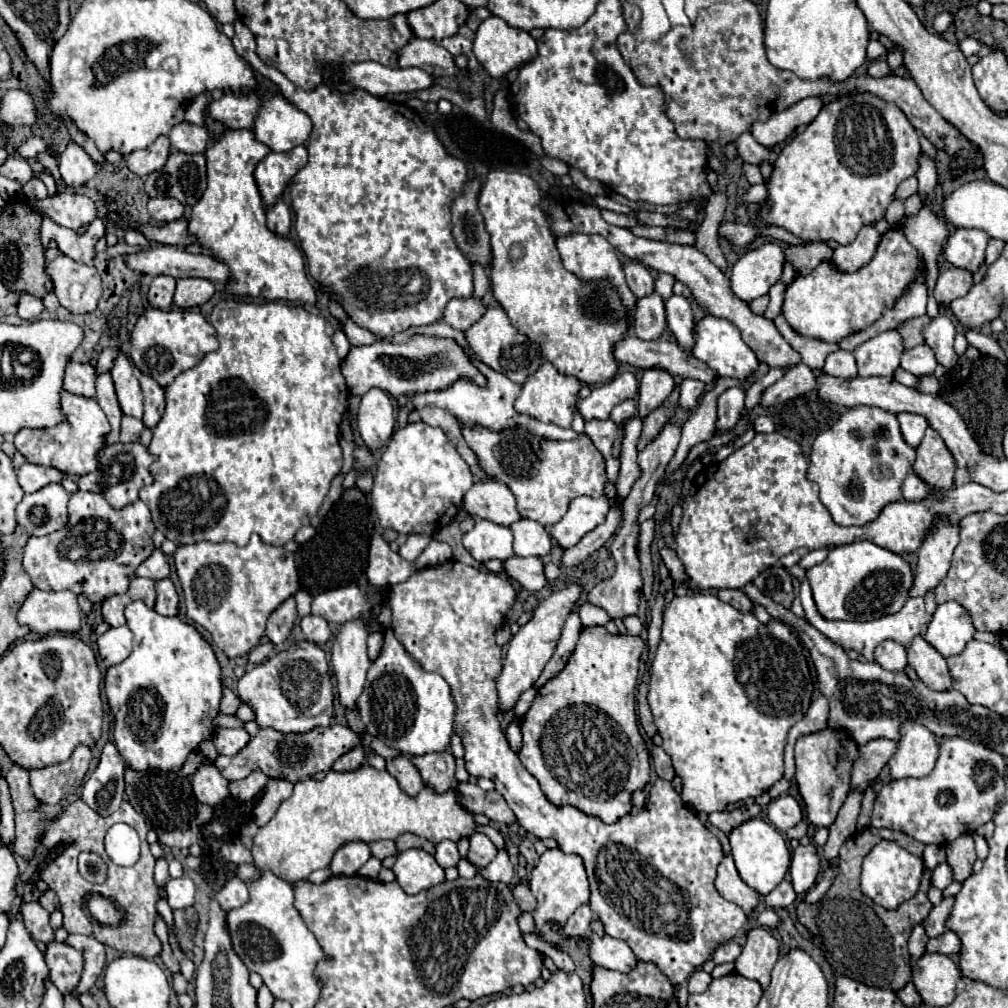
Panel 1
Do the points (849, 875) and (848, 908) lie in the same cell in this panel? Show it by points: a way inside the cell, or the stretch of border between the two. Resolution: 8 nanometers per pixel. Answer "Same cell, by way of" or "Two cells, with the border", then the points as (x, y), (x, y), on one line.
Same cell, by way of (845, 892)

